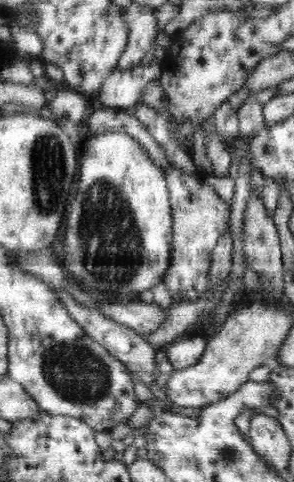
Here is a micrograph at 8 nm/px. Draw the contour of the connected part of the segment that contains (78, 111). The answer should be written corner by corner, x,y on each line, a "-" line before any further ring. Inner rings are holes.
60,85
53,96
50,103
46,102
45,107
48,107
52,116
56,118
66,118
75,124
85,116
87,110
87,100
73,91
71,88

